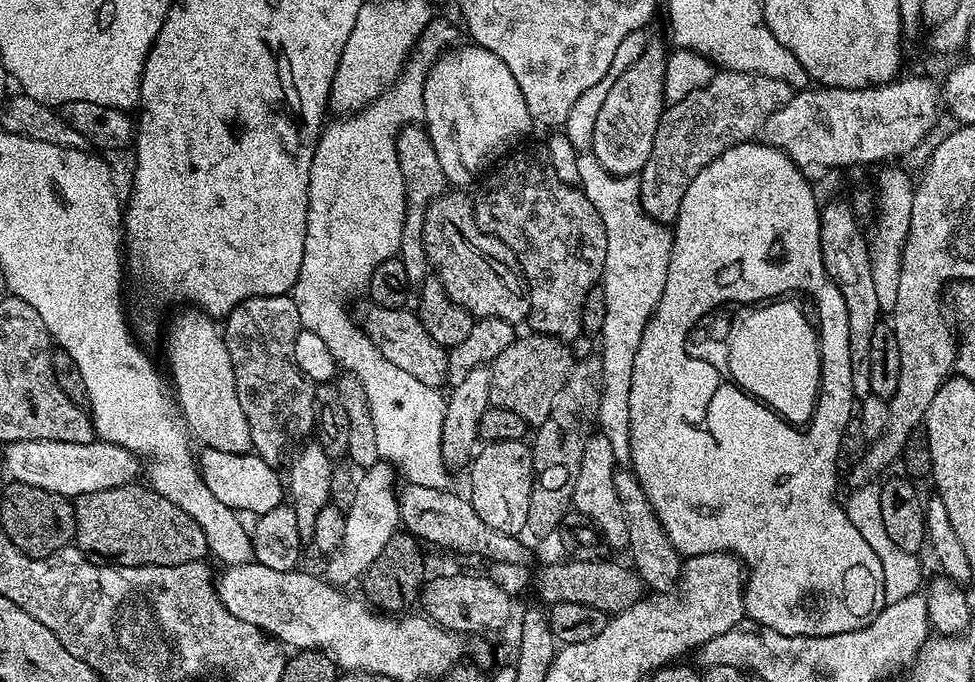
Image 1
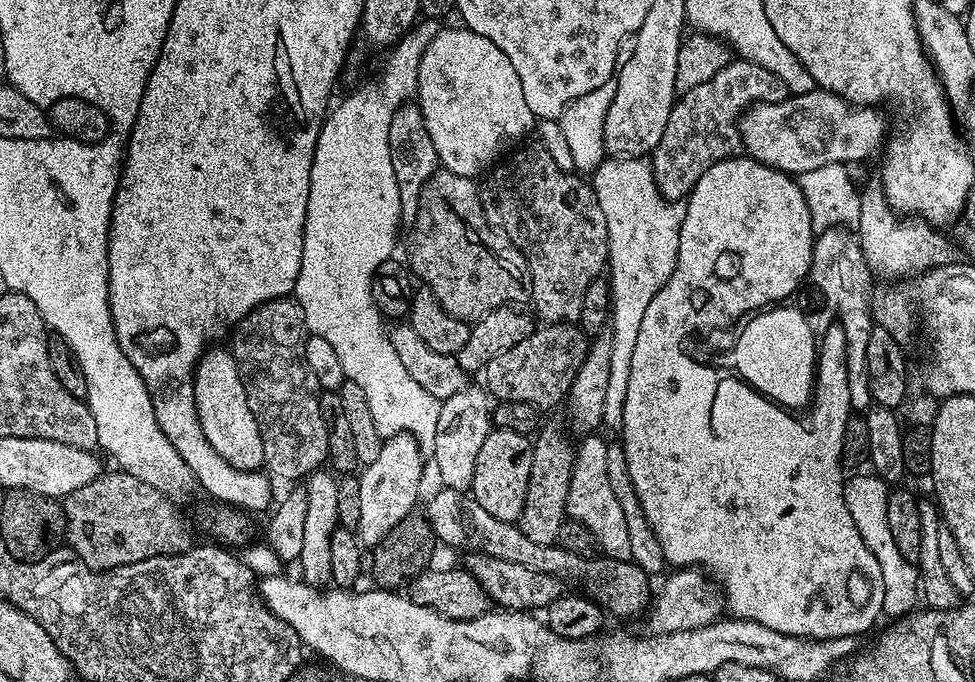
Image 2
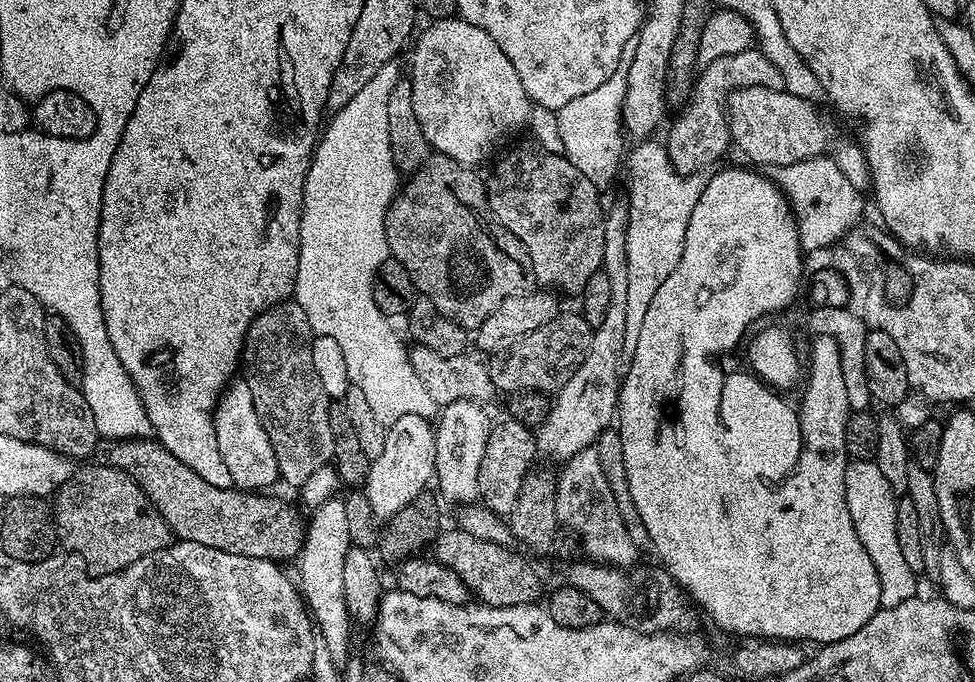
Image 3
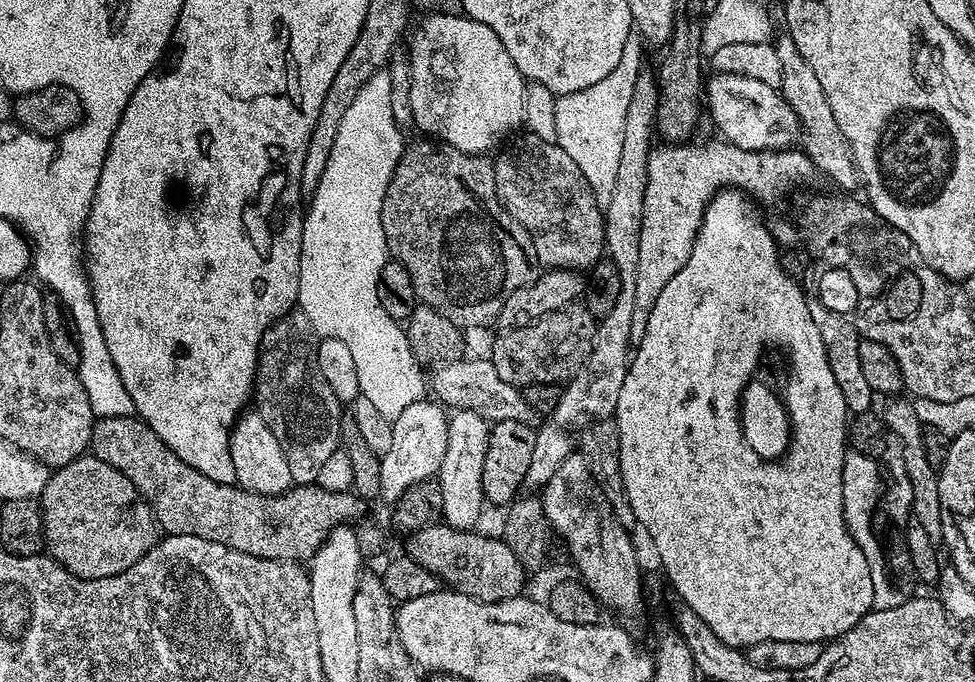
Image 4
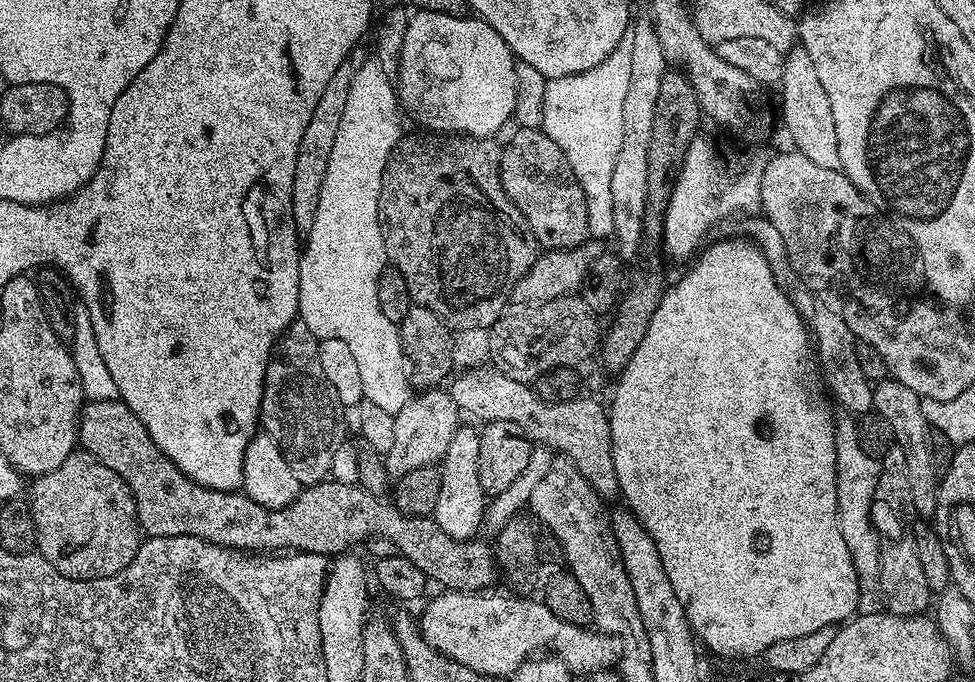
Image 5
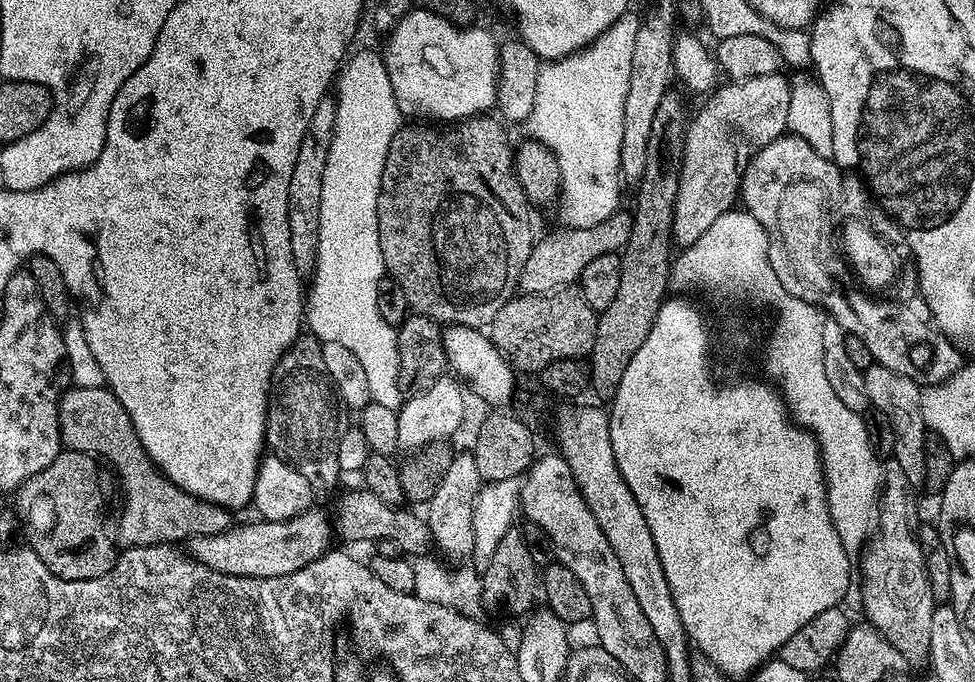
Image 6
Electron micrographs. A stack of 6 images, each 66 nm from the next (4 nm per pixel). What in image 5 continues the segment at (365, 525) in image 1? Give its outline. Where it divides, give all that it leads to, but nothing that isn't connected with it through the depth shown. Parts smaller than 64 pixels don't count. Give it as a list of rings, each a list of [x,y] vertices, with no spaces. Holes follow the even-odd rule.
[[[424,390],[413,395],[408,404],[395,413],[394,443],[384,456],[384,465],[388,468],[389,477],[399,478],[415,468],[439,465],[450,446],[450,438],[454,438],[456,433],[456,416],[458,417],[458,409],[452,401],[451,391]]]

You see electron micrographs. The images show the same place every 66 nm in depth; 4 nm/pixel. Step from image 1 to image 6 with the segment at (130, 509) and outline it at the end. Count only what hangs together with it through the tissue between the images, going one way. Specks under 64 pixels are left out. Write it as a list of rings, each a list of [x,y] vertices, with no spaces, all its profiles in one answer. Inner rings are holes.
[[[64,450],[46,470],[38,470],[38,474],[14,493],[16,515],[23,531],[28,531],[27,547],[36,552],[58,578],[102,578],[102,574],[116,564],[118,548],[114,540],[112,545],[104,525],[104,492],[100,489],[99,467],[101,465],[87,452]]]

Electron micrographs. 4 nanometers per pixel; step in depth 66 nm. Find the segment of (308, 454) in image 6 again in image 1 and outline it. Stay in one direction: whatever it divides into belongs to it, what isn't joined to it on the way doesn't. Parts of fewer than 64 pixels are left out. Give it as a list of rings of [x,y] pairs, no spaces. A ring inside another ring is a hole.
[[[288,294],[255,296],[234,306],[234,310],[223,321],[222,331],[226,350],[230,350],[230,362],[234,366],[238,402],[242,402],[246,422],[250,422],[250,438],[255,455],[262,457],[270,465],[280,466],[284,459],[285,463],[311,437],[308,435],[316,428],[316,389],[312,381],[300,373],[292,357],[294,338],[302,331],[298,306]]]

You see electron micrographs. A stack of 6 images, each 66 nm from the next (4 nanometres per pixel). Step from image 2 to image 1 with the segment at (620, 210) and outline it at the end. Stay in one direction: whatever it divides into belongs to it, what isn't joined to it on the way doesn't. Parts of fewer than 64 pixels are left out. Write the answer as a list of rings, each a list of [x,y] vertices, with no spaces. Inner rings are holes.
[[[581,154],[578,158],[579,187],[584,196],[590,198],[590,206],[598,210],[598,218],[602,218],[602,226],[606,226],[606,262],[602,287],[606,294],[606,322],[602,322],[602,330],[598,340],[604,349],[598,352],[602,362],[602,390],[600,405],[596,415],[599,435],[604,436],[614,446],[614,458],[617,465],[628,466],[632,463],[630,454],[630,378],[634,378],[634,356],[638,354],[638,344],[648,325],[648,319],[654,314],[658,302],[662,298],[662,290],[666,286],[670,254],[672,253],[672,232],[661,221],[653,220],[644,213],[640,201],[640,182],[636,176],[615,176],[610,174],[595,160],[591,154]]]

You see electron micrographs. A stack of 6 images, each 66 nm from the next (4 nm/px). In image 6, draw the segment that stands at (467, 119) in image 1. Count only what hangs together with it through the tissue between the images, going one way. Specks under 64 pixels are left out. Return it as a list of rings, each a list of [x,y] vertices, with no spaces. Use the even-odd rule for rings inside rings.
[[[416,6],[387,33],[382,55],[401,117],[455,122],[492,104],[492,83],[500,81],[500,44],[480,27],[457,27]]]

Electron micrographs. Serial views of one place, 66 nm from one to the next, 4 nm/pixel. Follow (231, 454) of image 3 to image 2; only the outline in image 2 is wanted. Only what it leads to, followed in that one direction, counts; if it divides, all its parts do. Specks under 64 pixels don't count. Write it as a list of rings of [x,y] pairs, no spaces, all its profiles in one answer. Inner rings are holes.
[[[224,346],[209,347],[195,369],[192,397],[196,400],[196,413],[202,434],[206,434],[206,442],[210,442],[210,446],[214,446],[214,450],[230,462],[230,466],[243,472],[254,472],[263,469],[266,464],[262,434],[250,410],[238,362],[227,347],[220,347]]]

